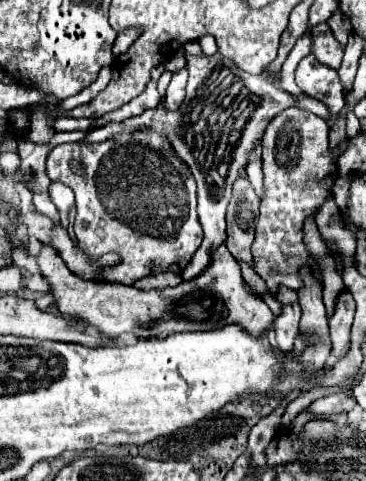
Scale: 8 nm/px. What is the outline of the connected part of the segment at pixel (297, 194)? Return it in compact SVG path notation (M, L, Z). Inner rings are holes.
M287 108L269 122L263 136L263 198L261 198L261 214L255 228L255 240L251 246L253 254L253 272L267 284L267 290L275 296L279 286L295 288L301 286L301 266L309 266L317 278L321 278L319 260L307 250L303 242L303 222L313 218L327 198L333 198L333 184L337 180L337 158L341 150L345 150L347 140L343 140L335 150L329 148L327 124L323 118L309 114L299 108Z

